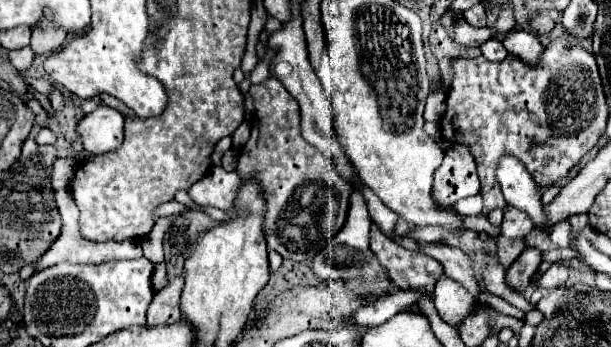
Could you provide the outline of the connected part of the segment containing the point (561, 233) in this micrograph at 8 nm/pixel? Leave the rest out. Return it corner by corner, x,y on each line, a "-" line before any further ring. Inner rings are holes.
569,222
557,224
557,226
551,230
551,240
553,240
557,246
567,248
567,246
569,246
569,230
571,230
571,224
569,224

